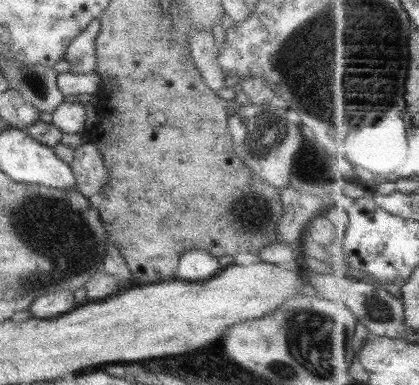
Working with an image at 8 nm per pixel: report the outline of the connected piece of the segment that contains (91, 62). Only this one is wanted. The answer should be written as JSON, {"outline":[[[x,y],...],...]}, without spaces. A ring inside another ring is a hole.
{"outline":[[[100,17],[94,19],[69,45],[64,59],[71,66],[71,72],[89,73],[96,69],[96,37],[100,32]]]}

